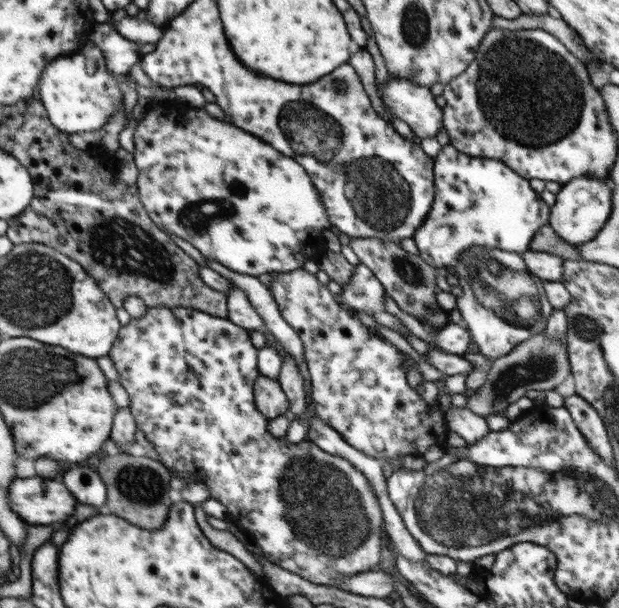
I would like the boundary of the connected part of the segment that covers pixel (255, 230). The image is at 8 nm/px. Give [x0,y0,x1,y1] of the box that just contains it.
[133,108,332,278]

